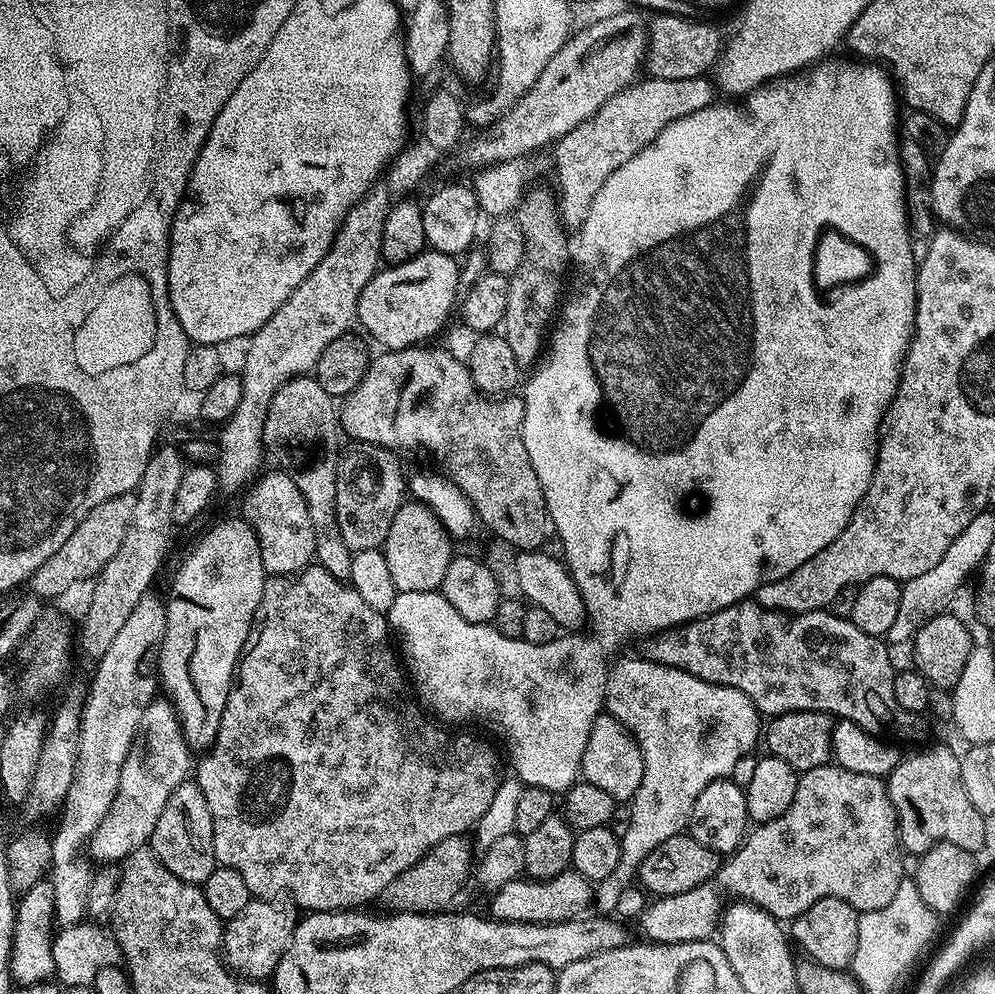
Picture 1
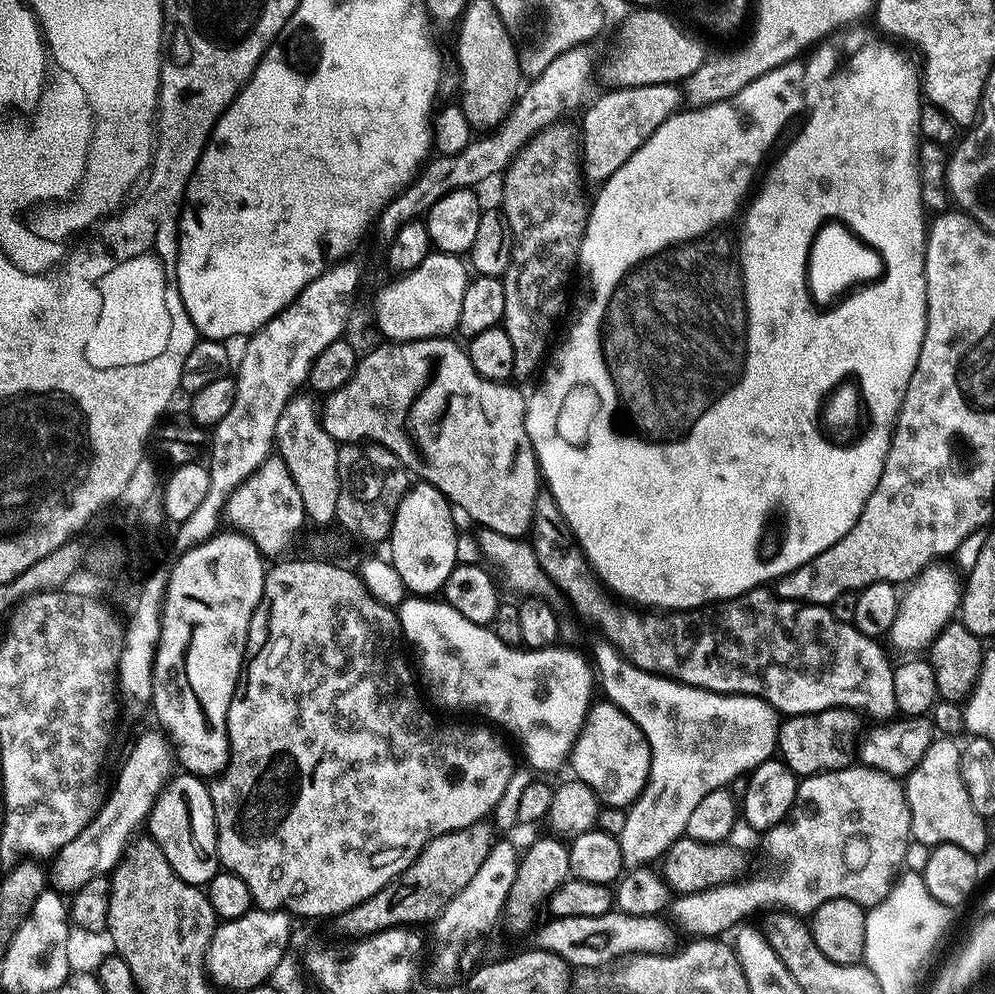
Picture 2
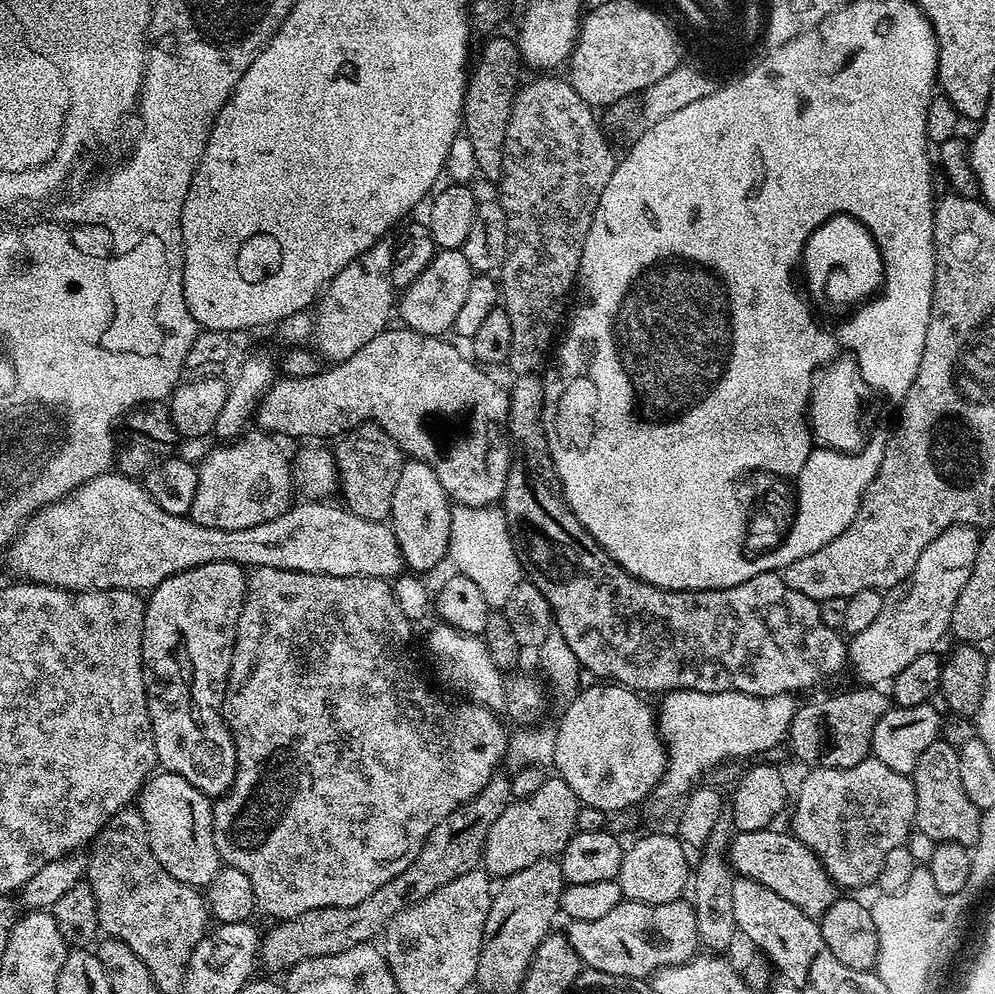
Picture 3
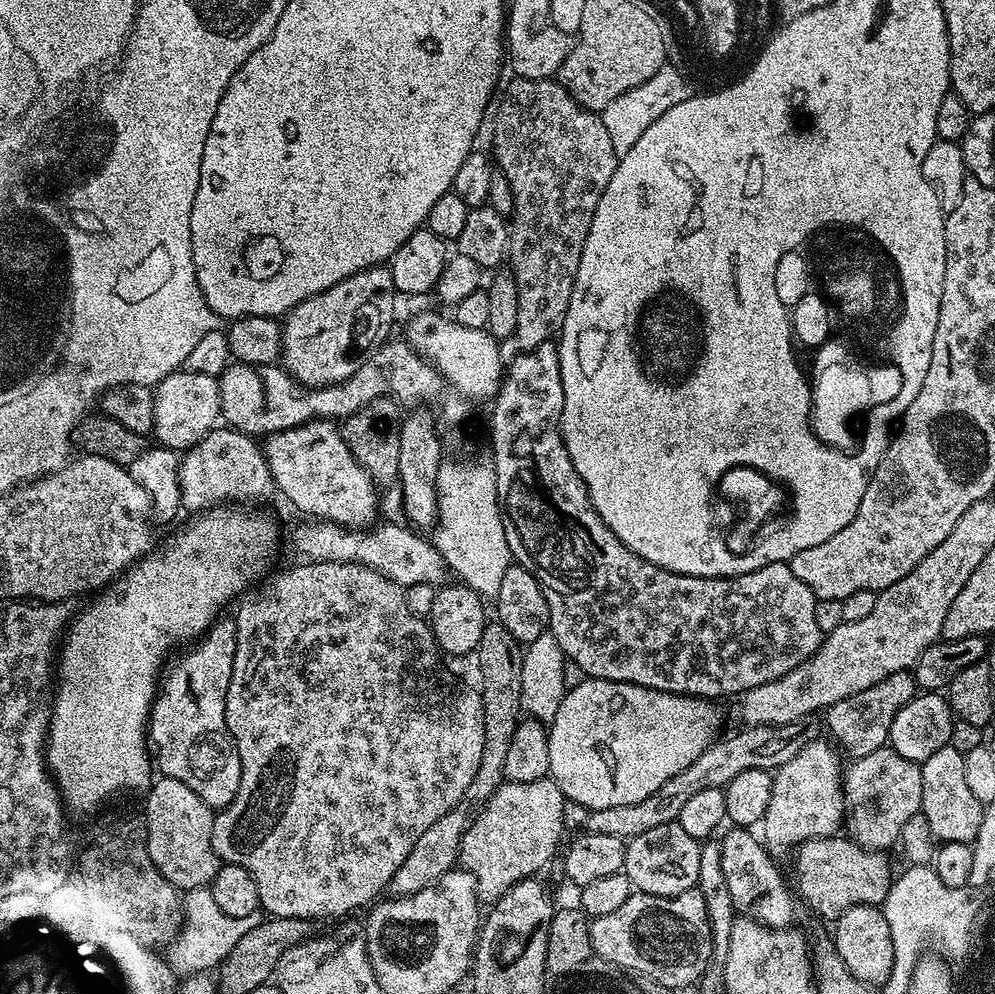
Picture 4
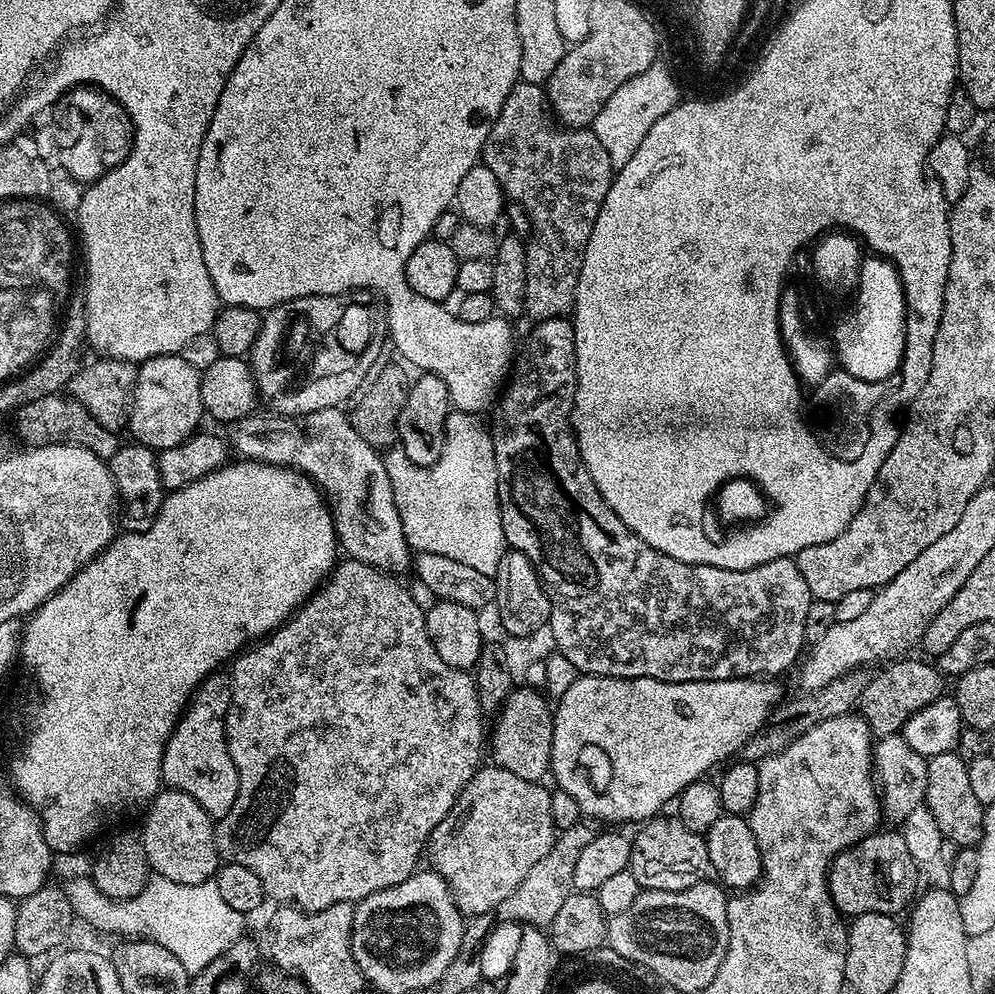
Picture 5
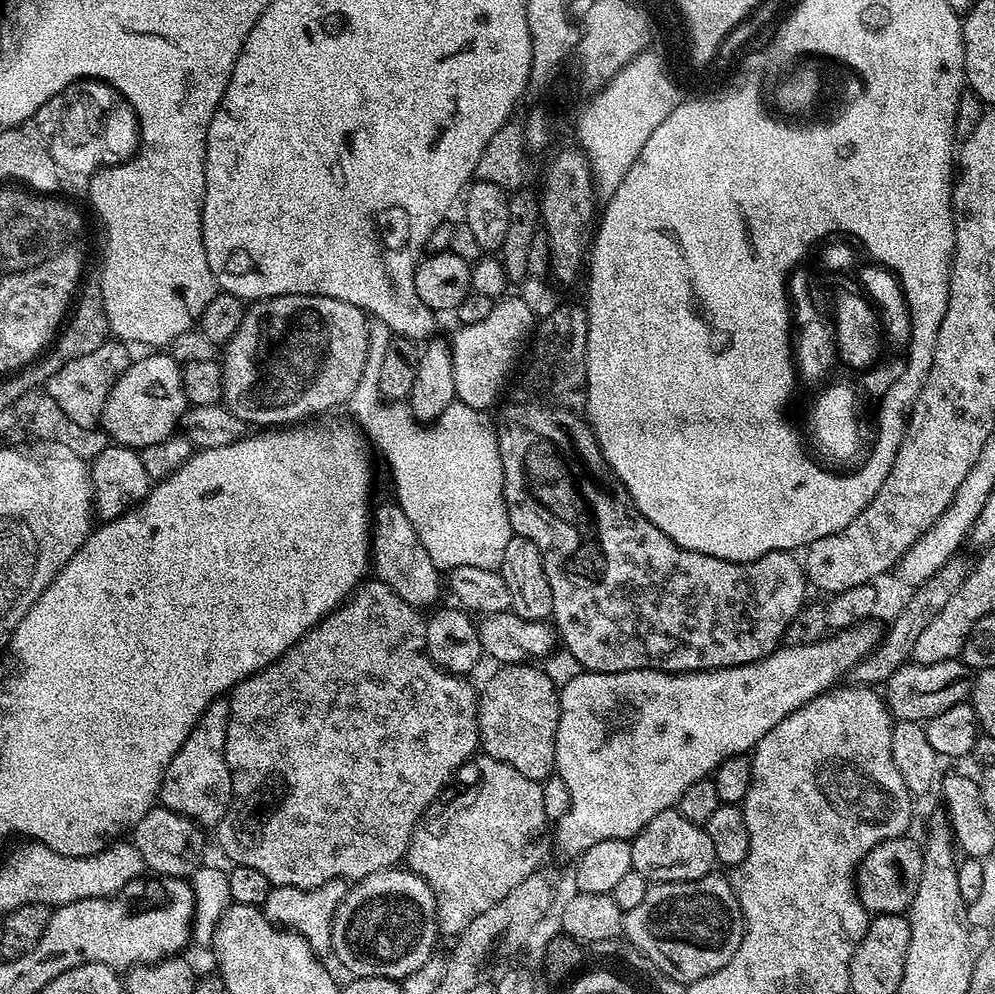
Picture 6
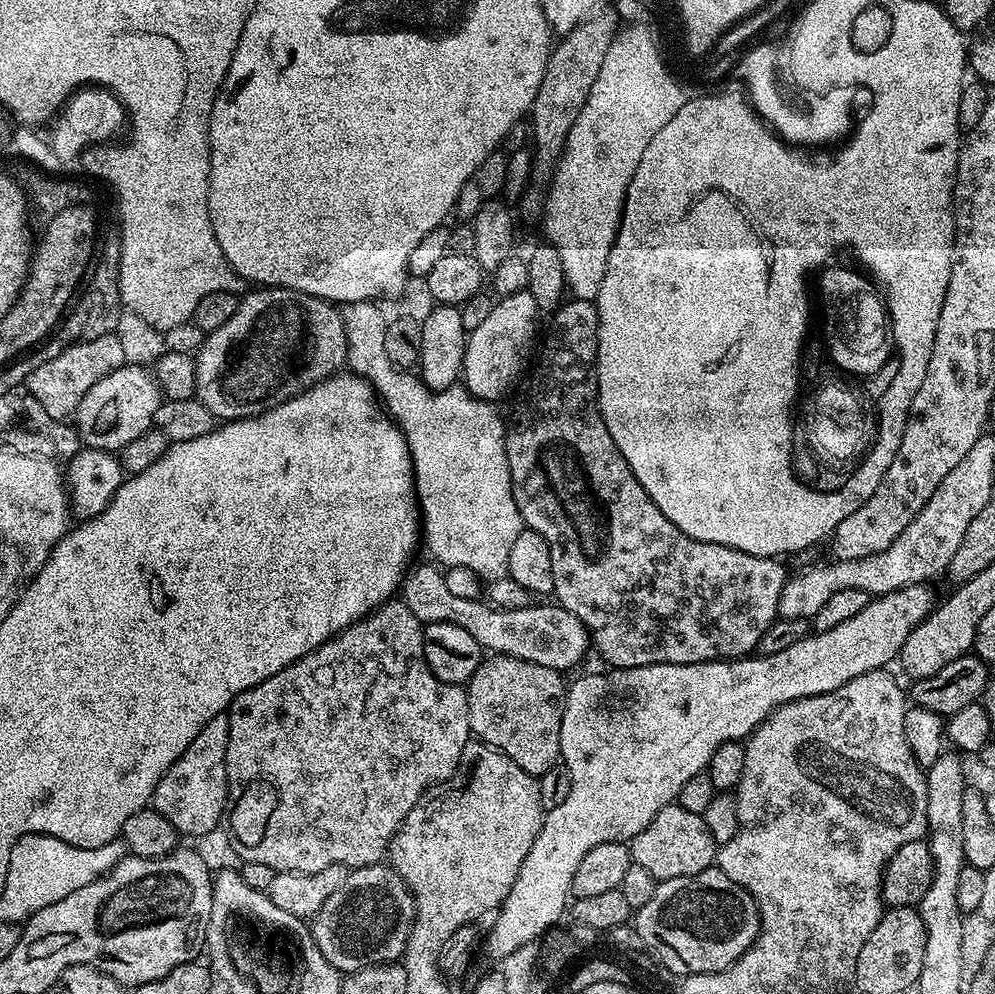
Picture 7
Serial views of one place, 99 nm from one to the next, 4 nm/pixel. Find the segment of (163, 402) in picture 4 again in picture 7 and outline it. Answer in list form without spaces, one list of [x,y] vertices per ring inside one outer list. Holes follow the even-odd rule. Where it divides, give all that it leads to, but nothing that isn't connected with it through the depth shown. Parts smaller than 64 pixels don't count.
[[[125,363],[95,382],[77,406],[74,427],[80,434],[81,445],[119,453],[120,449],[138,438],[138,434],[146,434],[155,425],[161,403],[162,393],[155,375],[147,367]]]

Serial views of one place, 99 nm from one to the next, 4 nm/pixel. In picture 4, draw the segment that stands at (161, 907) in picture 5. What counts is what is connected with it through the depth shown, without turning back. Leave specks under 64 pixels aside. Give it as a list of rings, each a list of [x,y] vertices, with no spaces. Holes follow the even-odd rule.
[[[211,887],[193,888],[183,897],[184,927],[170,945],[170,963],[177,973],[191,974],[215,969],[223,964],[224,959],[238,946],[242,934],[250,934],[254,926],[258,926],[262,919],[260,912],[250,914],[246,918],[230,918],[230,914],[218,907],[214,902]],[[213,967],[213,968],[212,968]]]

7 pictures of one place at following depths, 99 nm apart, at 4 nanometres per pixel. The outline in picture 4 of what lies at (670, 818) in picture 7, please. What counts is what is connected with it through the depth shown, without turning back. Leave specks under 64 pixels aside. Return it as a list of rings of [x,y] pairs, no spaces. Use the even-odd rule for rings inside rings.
[[[678,822],[657,826],[655,830],[646,830],[638,838],[627,841],[626,858],[622,869],[633,889],[637,892],[655,896],[677,896],[693,891],[700,880],[701,841],[690,838]]]

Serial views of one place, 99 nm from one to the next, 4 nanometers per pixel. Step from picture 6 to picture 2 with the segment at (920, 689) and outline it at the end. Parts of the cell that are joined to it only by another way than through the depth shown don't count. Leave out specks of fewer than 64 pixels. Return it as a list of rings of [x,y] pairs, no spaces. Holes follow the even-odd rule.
[[[831,708],[808,715],[785,717],[781,721],[777,751],[792,772],[806,777],[849,767],[855,759],[862,732],[861,715],[852,708]]]

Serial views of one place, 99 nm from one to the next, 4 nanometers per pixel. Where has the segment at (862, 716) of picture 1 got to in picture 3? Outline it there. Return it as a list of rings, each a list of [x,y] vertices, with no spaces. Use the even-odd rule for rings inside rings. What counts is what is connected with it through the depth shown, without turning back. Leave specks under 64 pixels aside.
[[[536,374],[516,376],[510,384],[508,394],[508,423],[506,431],[510,437],[510,443],[514,449],[512,468],[506,478],[506,486],[502,497],[502,511],[508,520],[508,528],[512,531],[512,541],[516,543],[516,553],[520,555],[520,563],[524,571],[530,577],[531,583],[542,590],[546,602],[550,602],[554,613],[554,626],[564,636],[568,646],[574,652],[581,668],[592,670],[601,681],[613,684],[623,684],[625,688],[633,692],[649,694],[657,692],[741,692],[751,696],[777,696],[778,694],[800,694],[803,688],[812,688],[823,680],[839,674],[849,663],[848,645],[845,637],[837,629],[826,626],[822,622],[820,605],[817,601],[806,598],[806,594],[798,594],[798,590],[792,590],[786,586],[783,575],[780,572],[763,572],[738,586],[729,588],[711,588],[710,590],[694,590],[693,592],[675,592],[669,588],[659,588],[640,580],[622,566],[607,550],[596,541],[593,536],[578,522],[578,518],[570,510],[570,506],[564,500],[564,494],[560,487],[560,480],[556,476],[556,468],[552,464],[552,456],[548,453],[548,437],[545,425],[542,423],[544,416],[544,386],[541,377]]]

